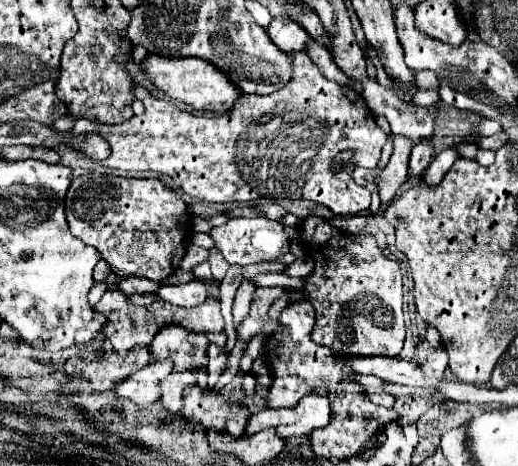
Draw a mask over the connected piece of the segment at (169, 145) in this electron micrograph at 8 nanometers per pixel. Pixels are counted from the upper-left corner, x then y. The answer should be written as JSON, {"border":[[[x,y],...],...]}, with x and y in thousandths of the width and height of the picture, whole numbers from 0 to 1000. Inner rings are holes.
{"border":[[[571,118],[568,127],[568,161],[564,161],[564,174],[552,178],[544,191],[537,191],[533,200],[525,204],[514,204],[514,208],[502,208],[502,204],[471,204],[448,238],[440,242],[429,242],[429,247],[371,247],[363,238],[347,238],[344,230],[336,230],[332,221],[320,221],[297,204],[290,204],[290,195],[282,195],[282,187],[274,182],[263,182],[259,187],[259,204],[263,212],[270,212],[282,230],[282,238],[274,247],[259,247],[251,260],[239,260],[232,268],[189,268],[189,264],[178,264],[170,255],[151,255],[147,268],[143,268],[143,285],[197,285],[205,294],[205,303],[212,307],[216,315],[216,328],[205,345],[197,345],[197,354],[205,358],[216,358],[216,363],[243,363],[243,367],[309,367],[309,371],[324,371],[336,393],[344,401],[351,401],[351,410],[359,418],[367,418],[371,427],[378,431],[402,431],[402,436],[444,436],[444,431],[490,431],[490,427],[595,427],[595,431],[606,431],[606,436],[618,436],[618,440],[629,440],[645,461],[691,461],[691,457],[703,457],[710,444],[714,444],[714,410],[687,397],[683,384],[668,371],[668,367],[656,367],[656,371],[637,371],[637,350],[641,341],[649,337],[653,324],[660,320],[683,320],[687,333],[680,337],[676,350],[683,354],[703,354],[703,358],[726,358],[730,345],[734,345],[734,324],[745,307],[745,285],[726,268],[722,260],[722,247],[714,242],[714,234],[707,227],[699,206],[691,202],[683,191],[670,182],[653,182],[653,178],[641,178],[633,174],[618,148],[610,148],[610,139],[602,139],[602,127],[591,122],[591,118]]]}

